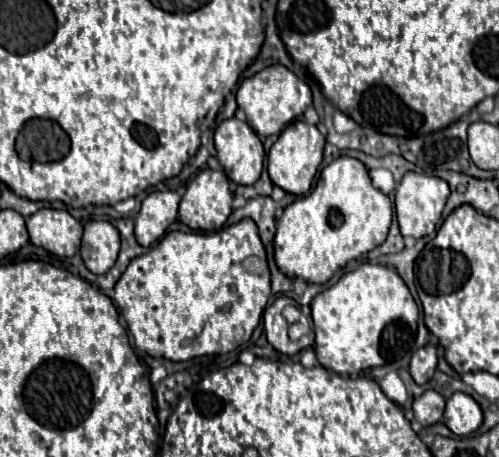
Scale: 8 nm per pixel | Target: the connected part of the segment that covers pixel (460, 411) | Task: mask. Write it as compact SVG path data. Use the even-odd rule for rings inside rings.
M456 392L446 400L444 410L444 424L456 434L456 436L468 436L476 432L482 424L482 408L480 404L464 392Z

